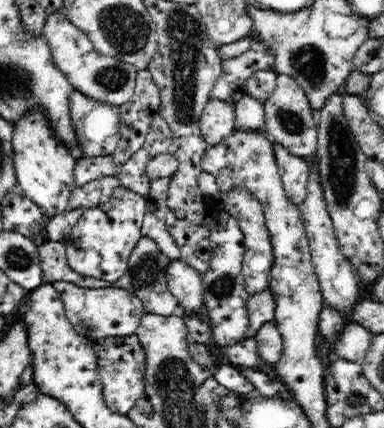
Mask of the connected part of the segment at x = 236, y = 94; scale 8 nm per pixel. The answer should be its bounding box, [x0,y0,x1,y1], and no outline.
[210,47,276,105]

